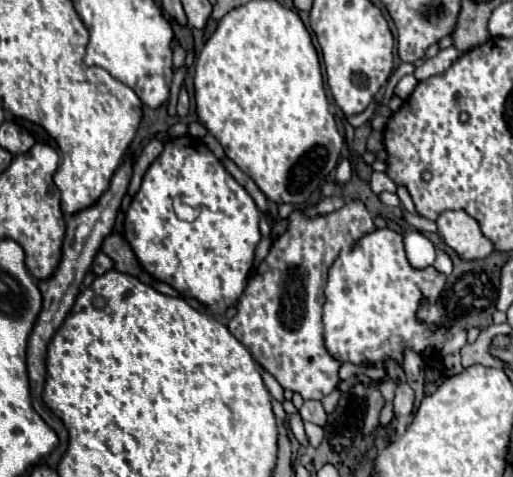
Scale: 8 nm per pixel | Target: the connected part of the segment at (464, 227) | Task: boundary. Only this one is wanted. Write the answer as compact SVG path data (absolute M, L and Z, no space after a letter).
M446 210L436 224L444 242L464 260L486 258L494 250L494 242L482 234L478 220L464 210Z

